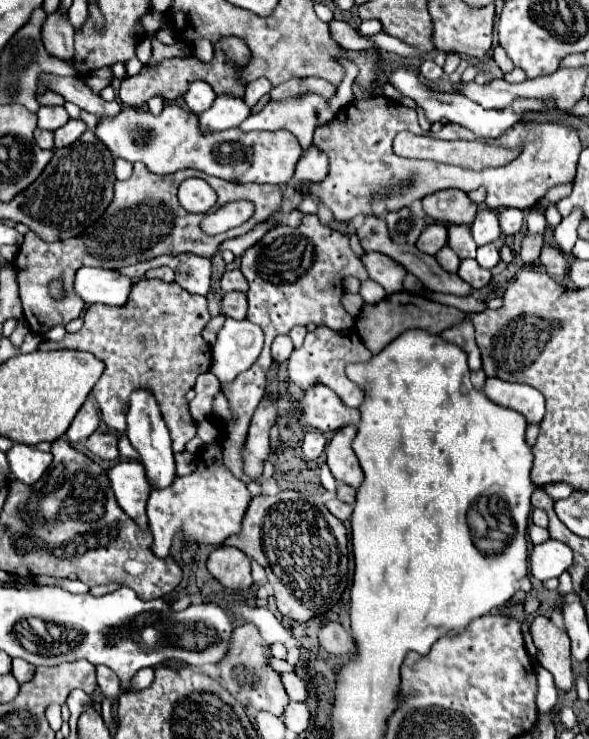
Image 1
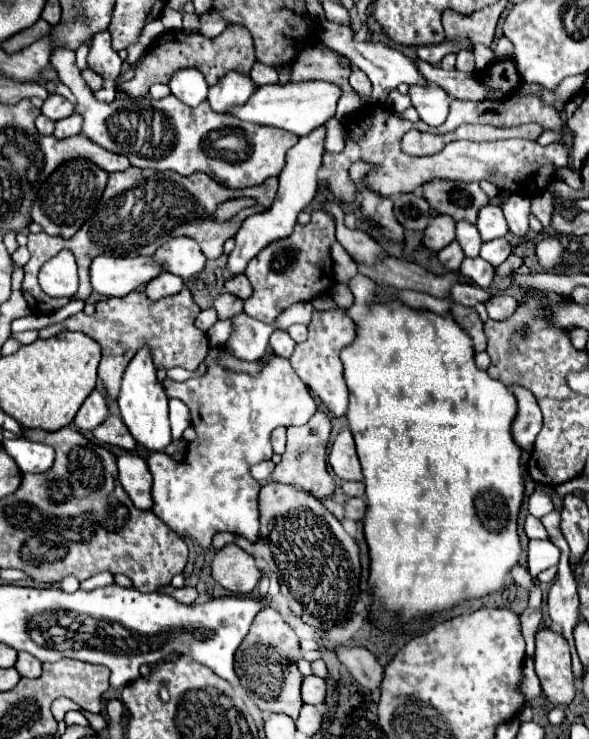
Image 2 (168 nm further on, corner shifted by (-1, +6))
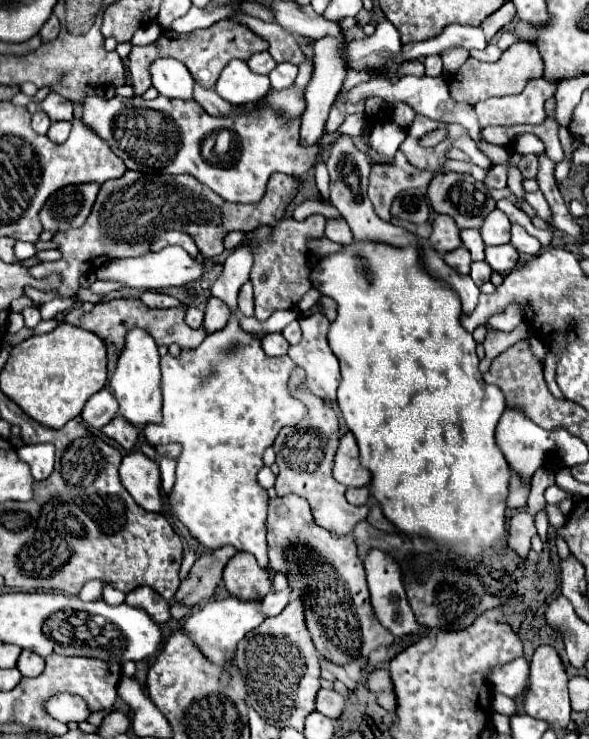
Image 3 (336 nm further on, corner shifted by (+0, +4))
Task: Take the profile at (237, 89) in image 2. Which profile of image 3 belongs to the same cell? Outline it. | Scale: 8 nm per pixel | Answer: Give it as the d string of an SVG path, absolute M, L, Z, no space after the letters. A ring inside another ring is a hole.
M235 60L223 68L215 84L215 92L231 104L247 104L259 100L269 86L269 76L255 74L245 62Z

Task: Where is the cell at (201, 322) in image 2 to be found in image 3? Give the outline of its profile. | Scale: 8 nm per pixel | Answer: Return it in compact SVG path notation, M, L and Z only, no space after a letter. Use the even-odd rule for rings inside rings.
M189 308L187 310L187 316L185 316L185 322L191 326L191 328L199 328L203 324L203 310L199 308Z

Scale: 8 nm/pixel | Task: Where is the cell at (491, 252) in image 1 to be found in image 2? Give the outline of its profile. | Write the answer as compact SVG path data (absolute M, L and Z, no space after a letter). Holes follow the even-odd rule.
M496 238L496 240L484 242L482 250L480 250L480 256L484 260L488 260L494 268L500 266L510 254L512 254L512 246L510 246L510 242L506 238Z

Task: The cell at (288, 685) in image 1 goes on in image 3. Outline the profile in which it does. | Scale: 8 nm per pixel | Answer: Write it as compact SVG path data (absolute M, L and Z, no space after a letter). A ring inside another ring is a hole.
M321 688L315 698L315 710L329 718L339 718L343 712L343 696L335 690Z

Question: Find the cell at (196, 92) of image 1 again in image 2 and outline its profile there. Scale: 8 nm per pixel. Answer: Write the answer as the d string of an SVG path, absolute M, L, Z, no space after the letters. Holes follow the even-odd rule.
M180 68L168 82L172 94L188 106L198 106L208 96L208 84L196 68Z

